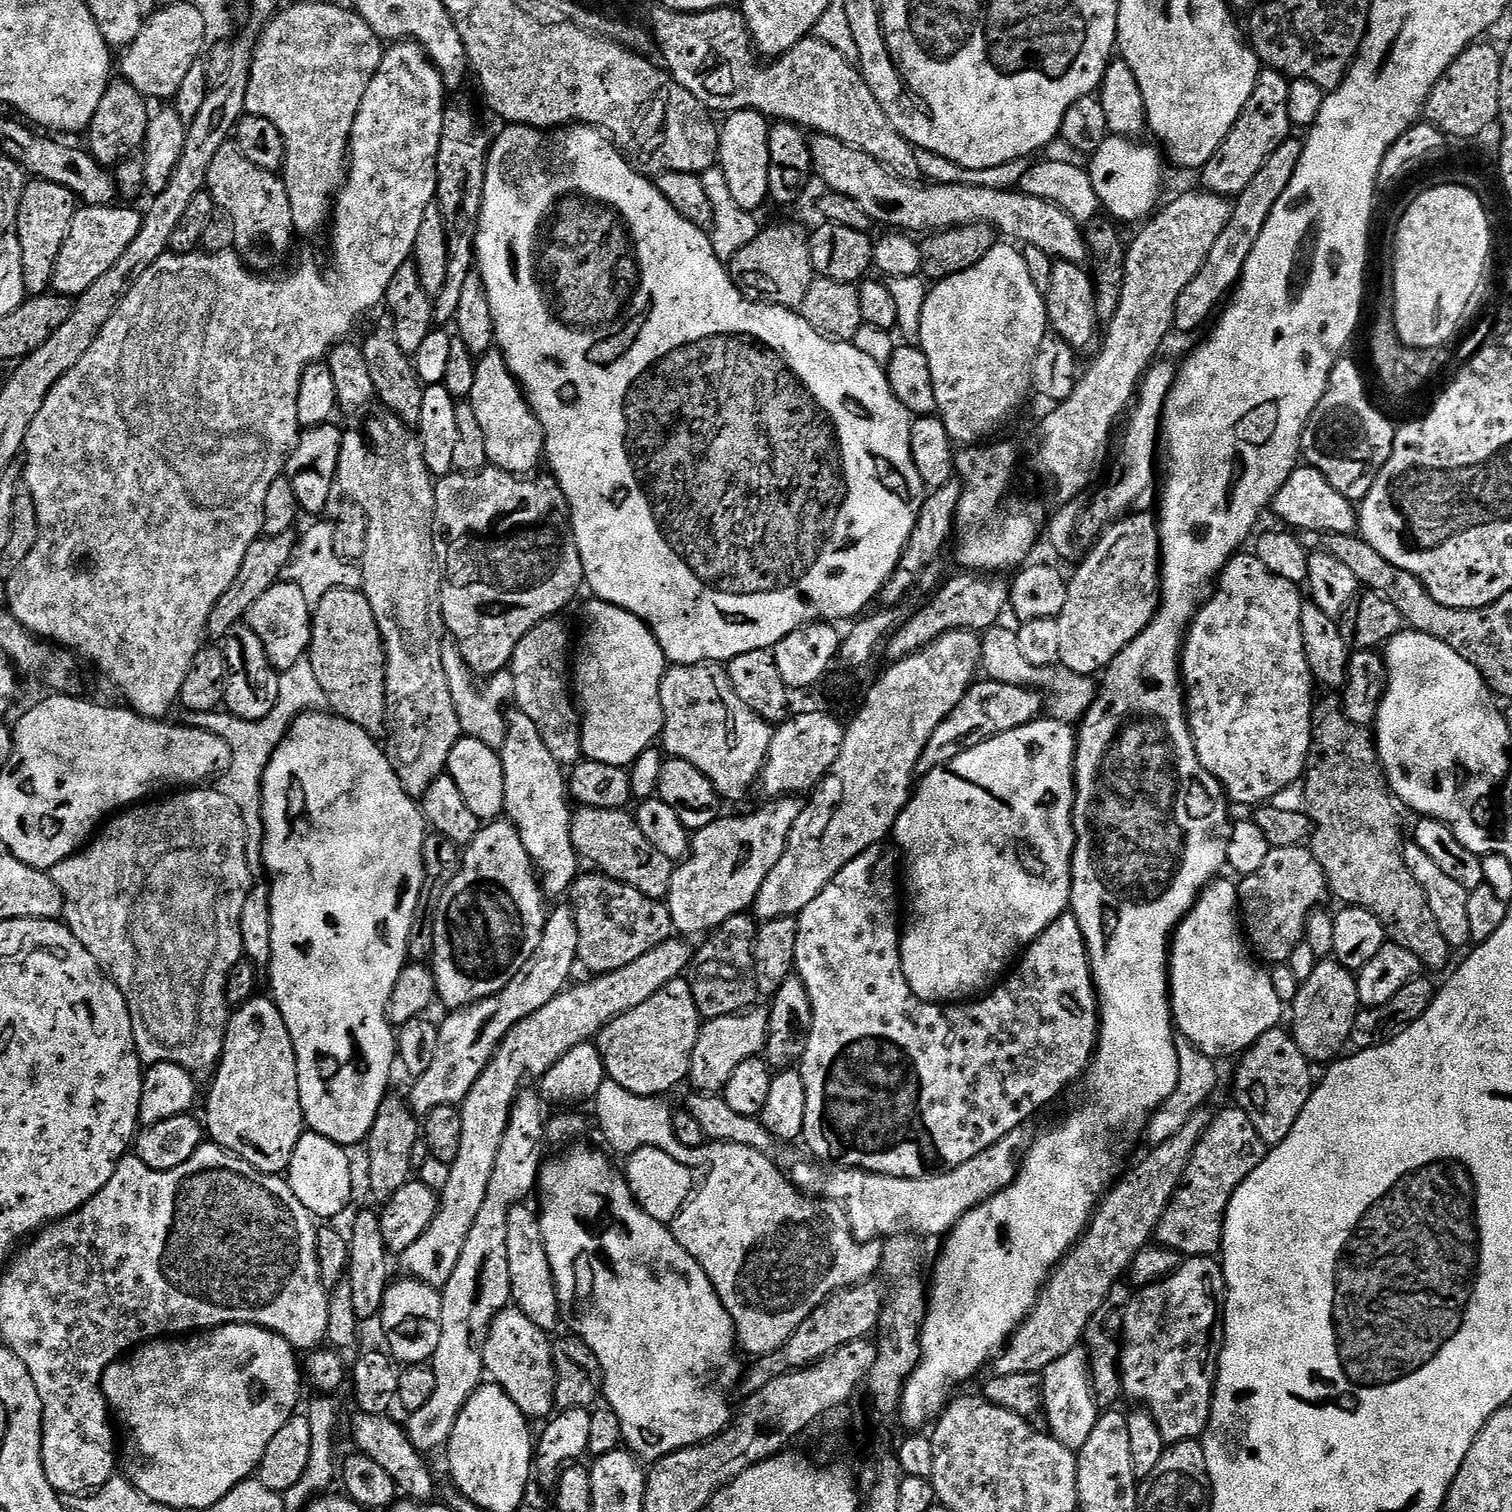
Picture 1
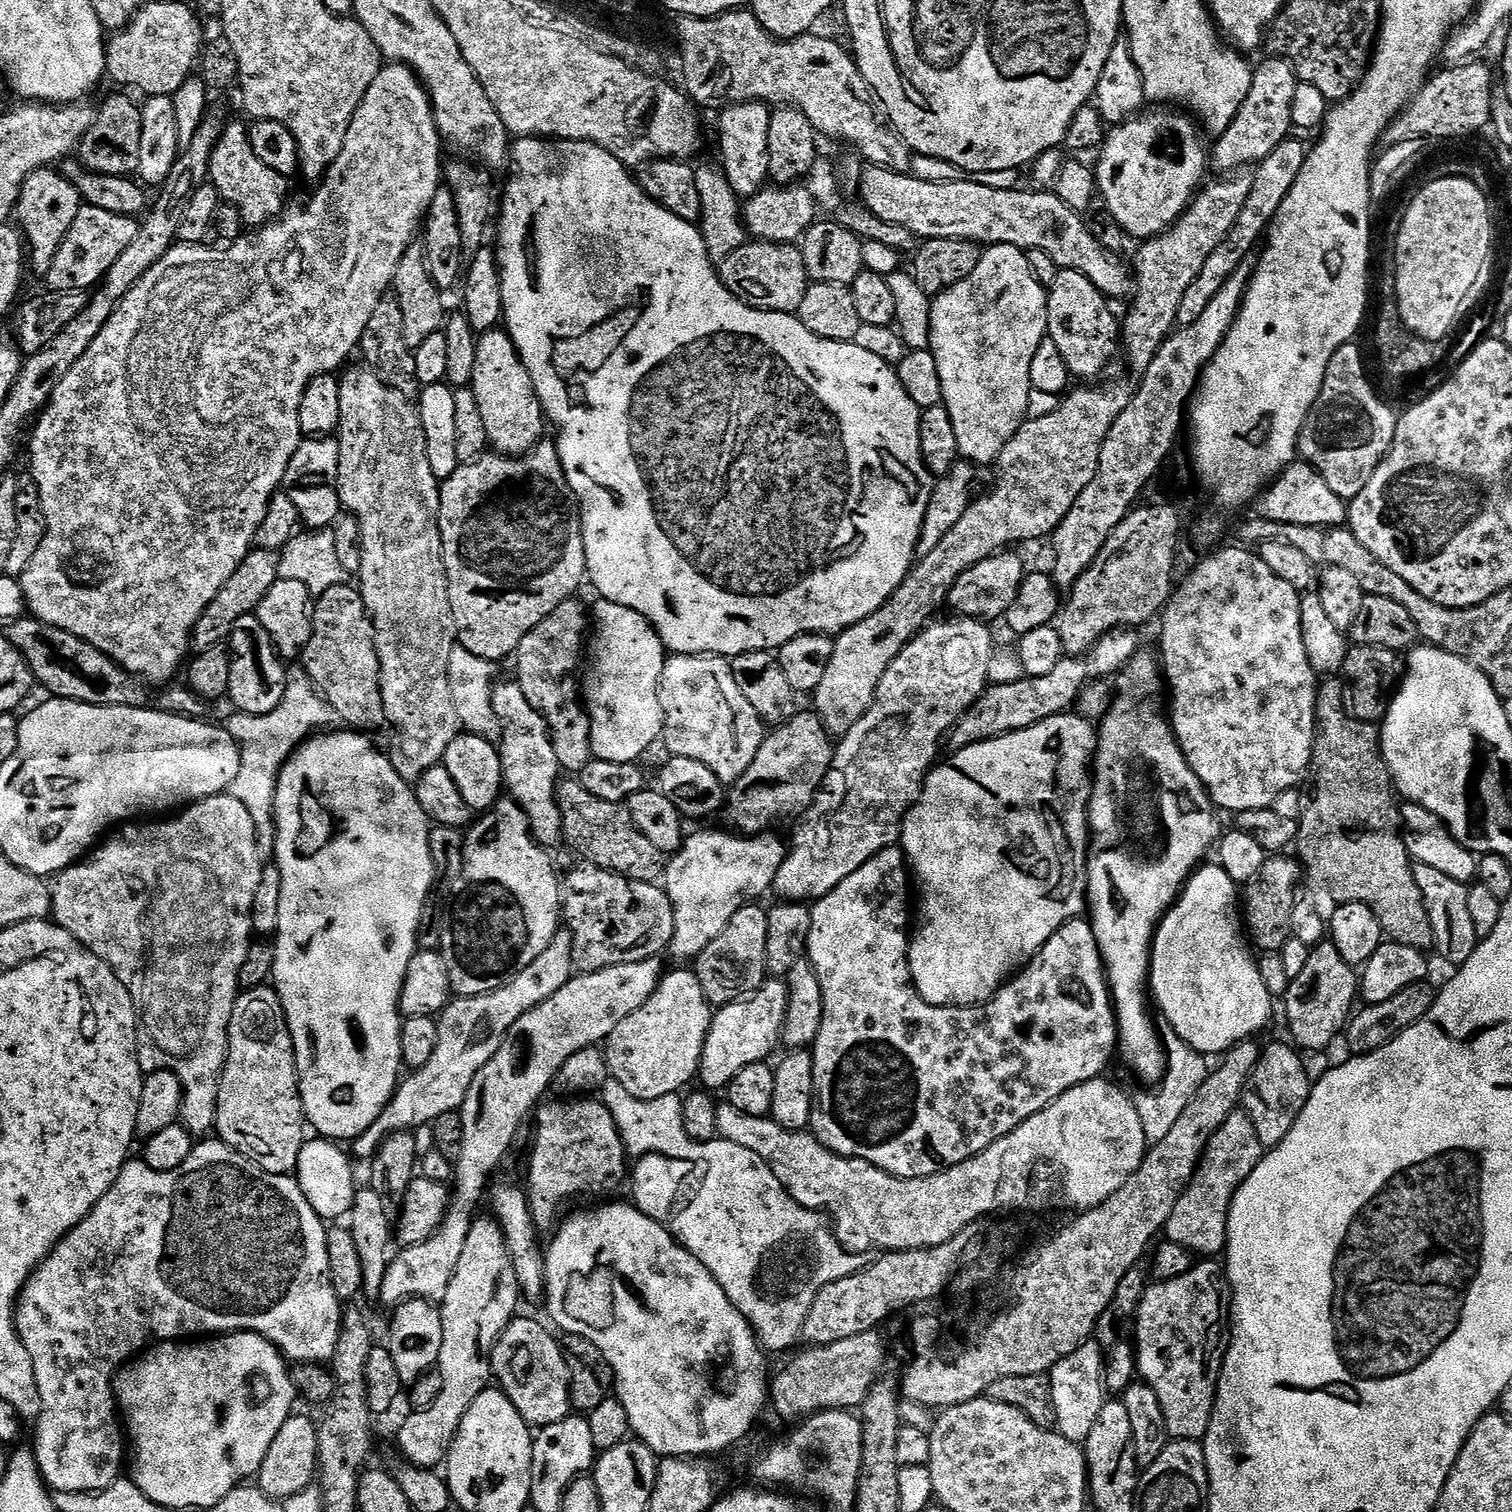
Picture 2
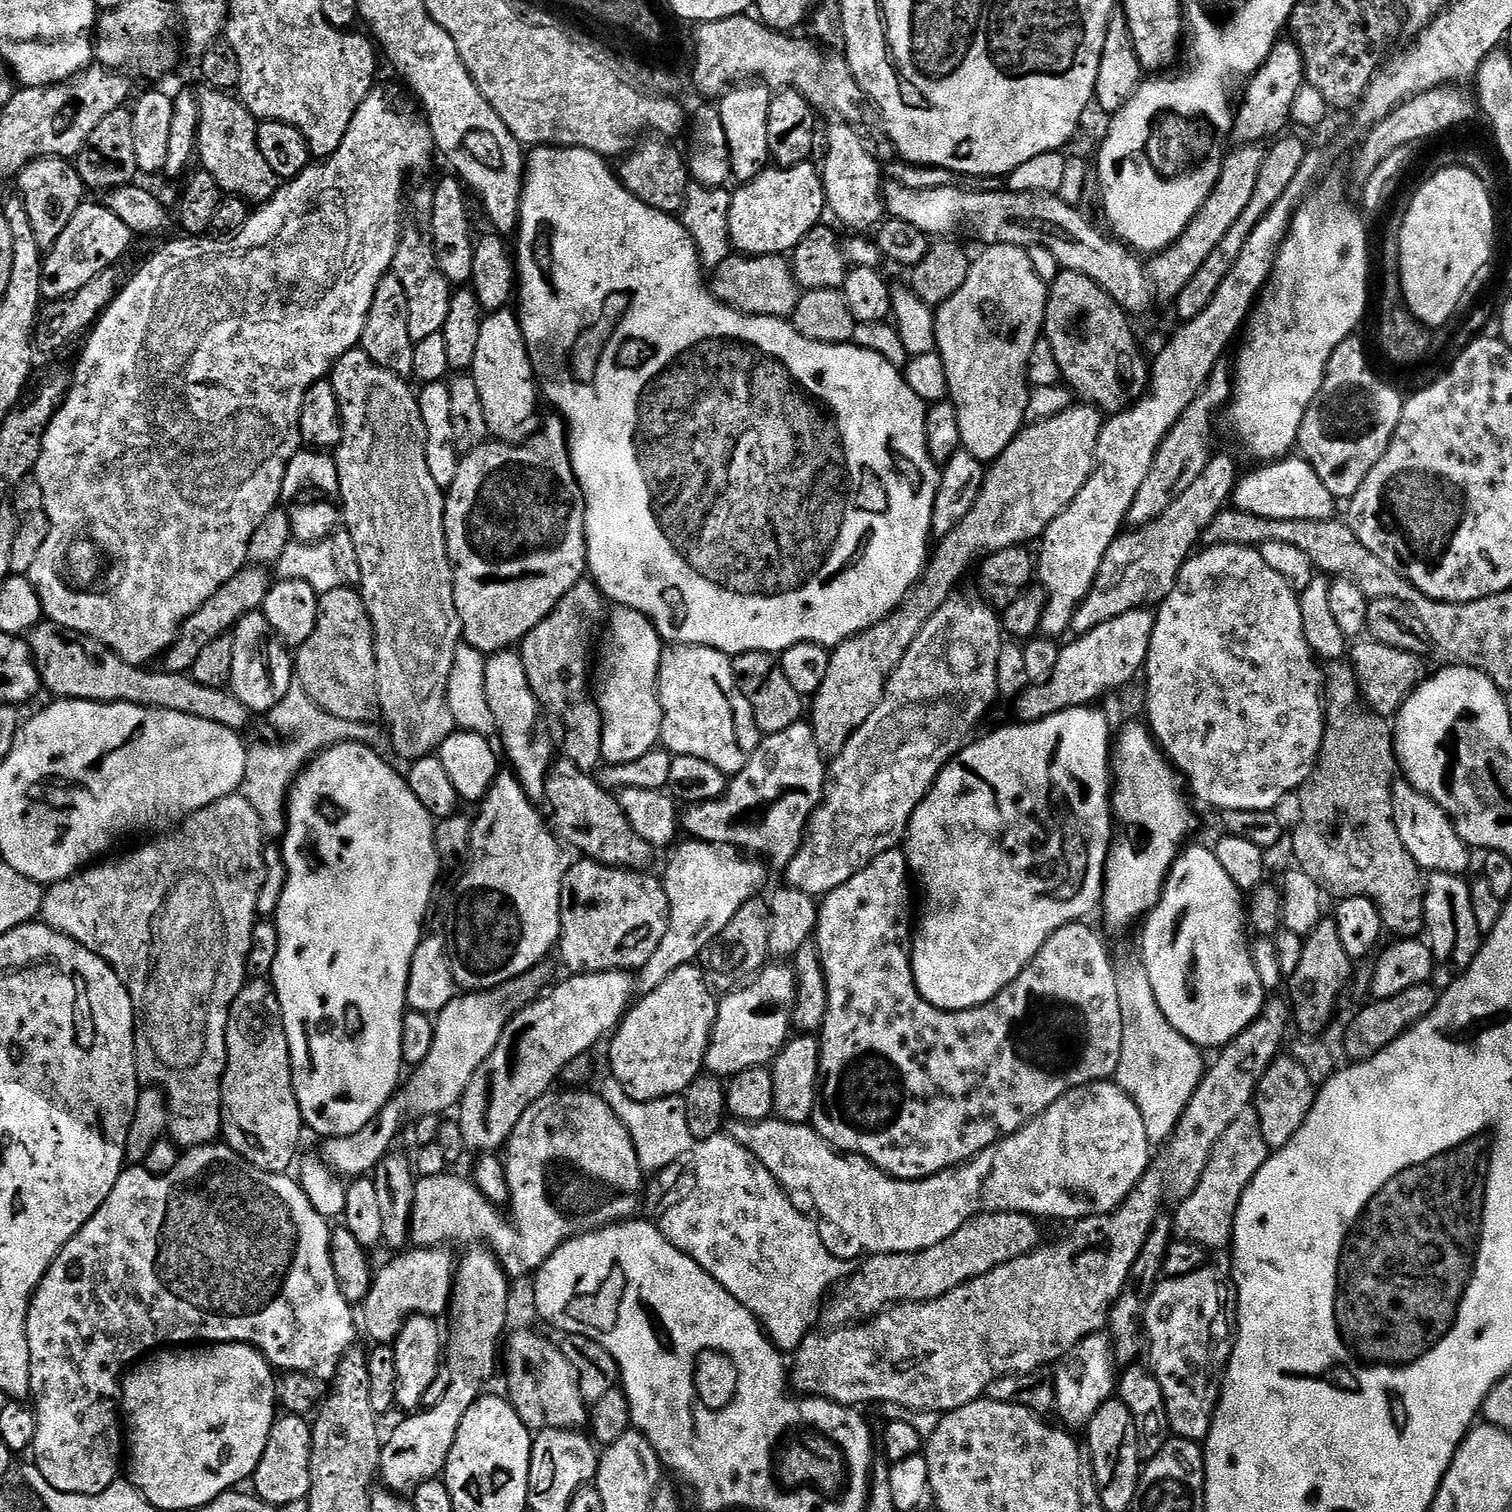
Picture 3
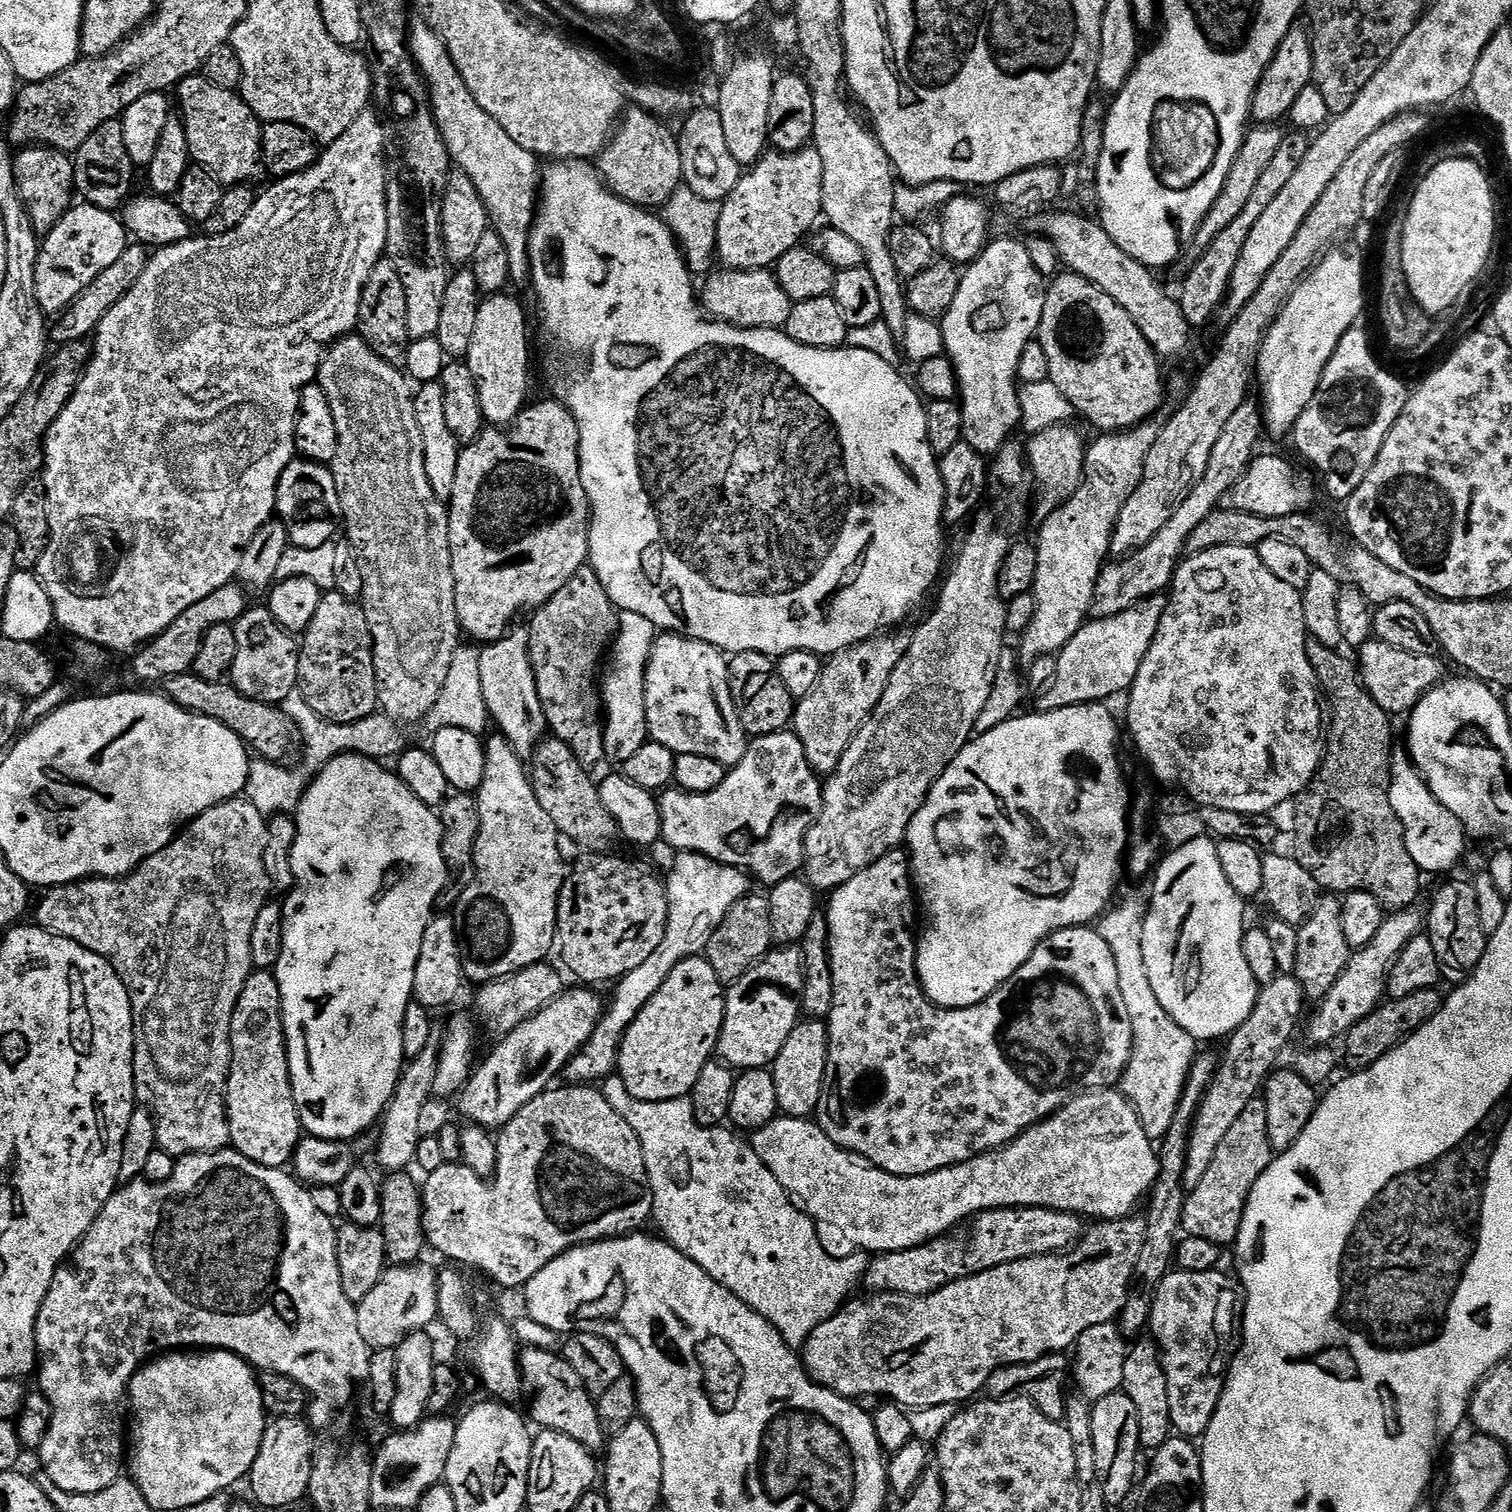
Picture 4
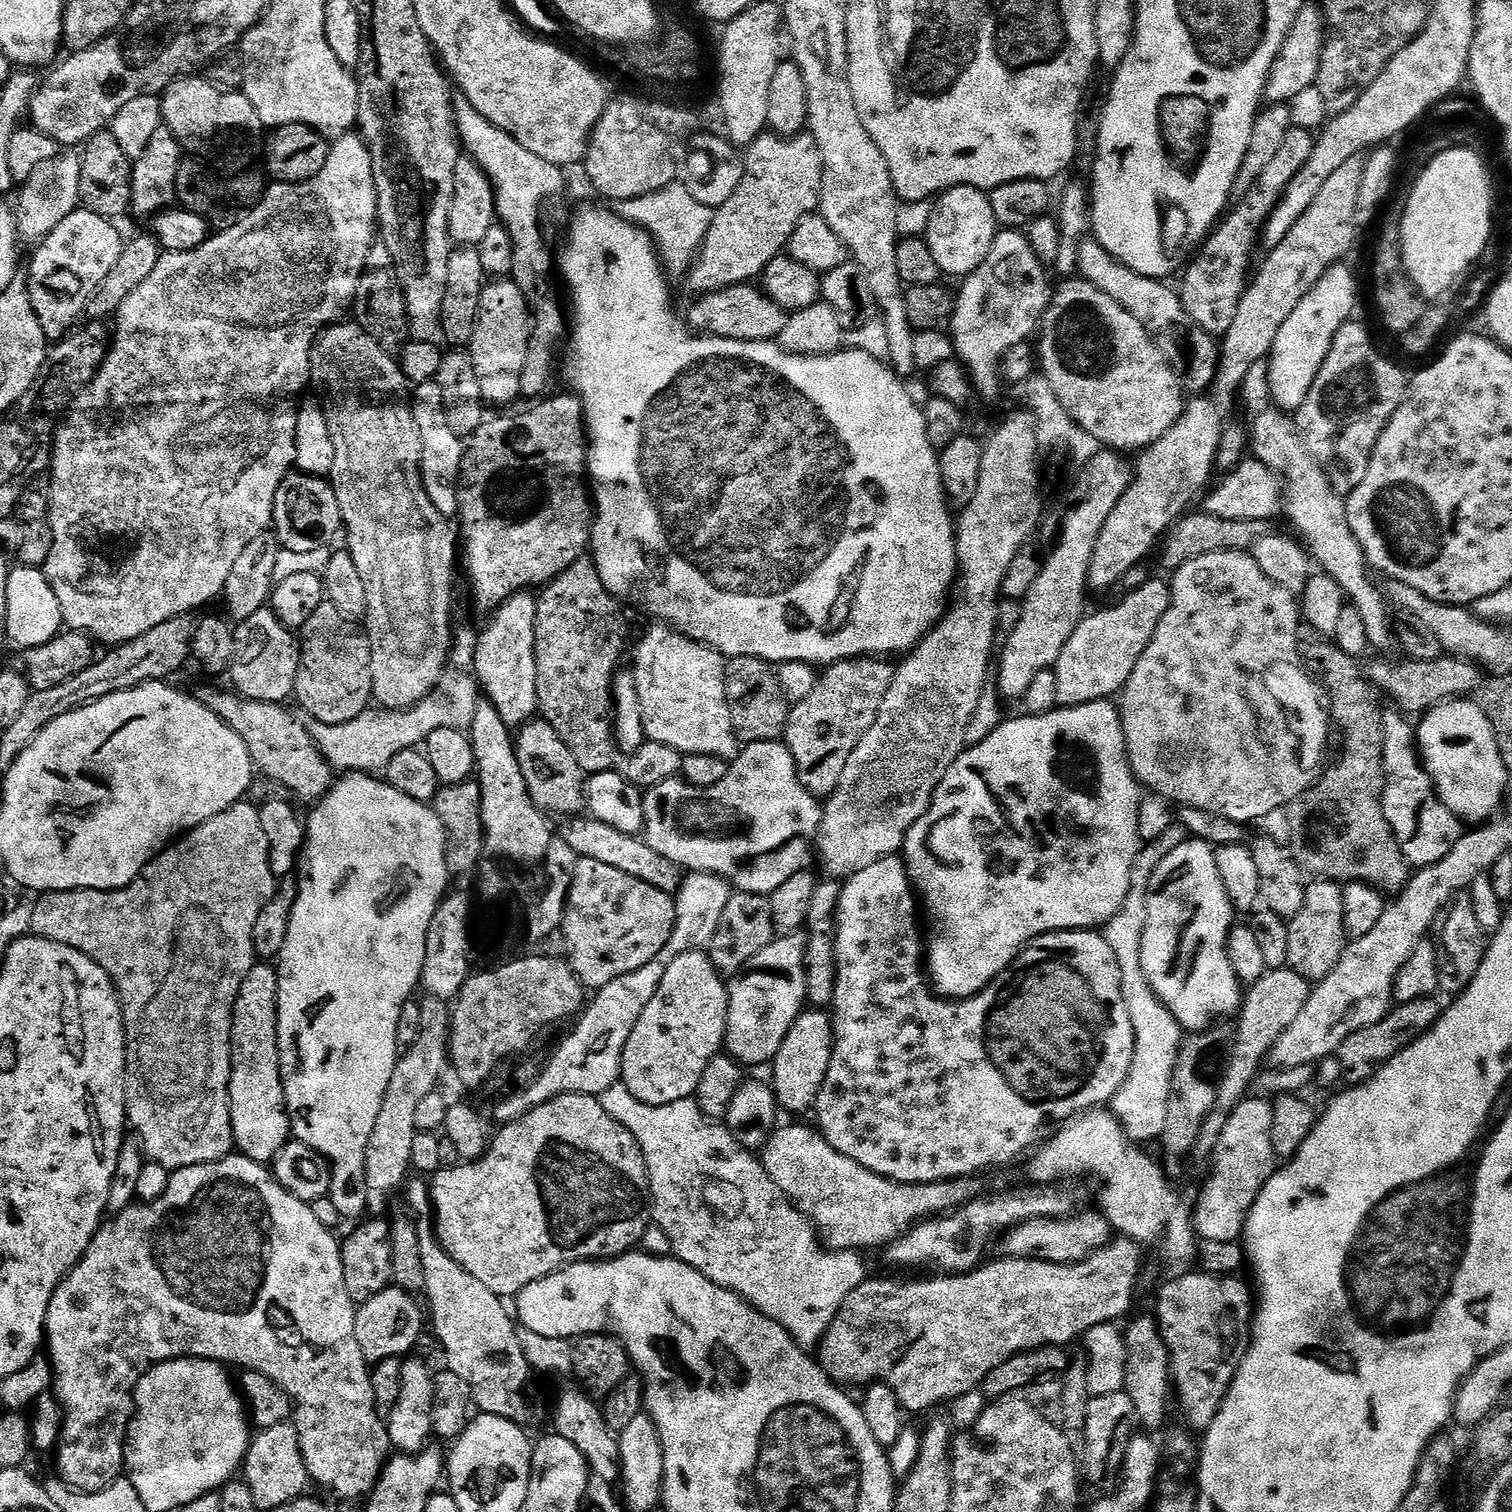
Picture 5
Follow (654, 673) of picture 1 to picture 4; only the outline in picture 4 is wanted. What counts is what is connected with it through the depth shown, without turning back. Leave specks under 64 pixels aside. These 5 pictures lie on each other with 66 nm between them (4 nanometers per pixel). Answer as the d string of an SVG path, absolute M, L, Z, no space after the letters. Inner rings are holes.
M620 612L619 613L620 624L616 627L616 638L611 641L610 655L607 657L606 663L602 668L602 703L604 706L604 754L609 761L617 760L617 762L623 762L634 758L634 754L638 754L638 750L642 750L644 744L649 743L650 737L648 734L648 711L646 710L646 666L648 665L648 659L652 653L652 644L656 641L658 635L658 629L646 618L642 618L642 614L634 614L633 612Z

